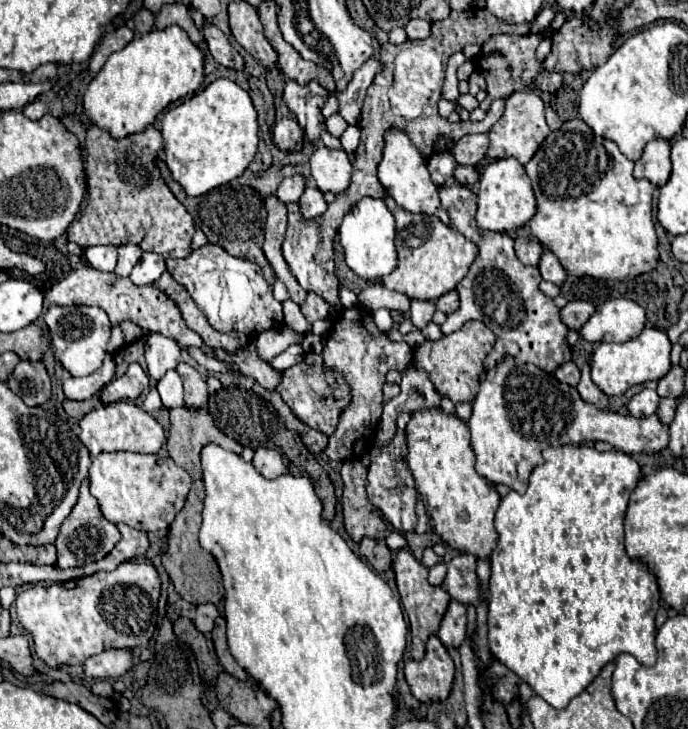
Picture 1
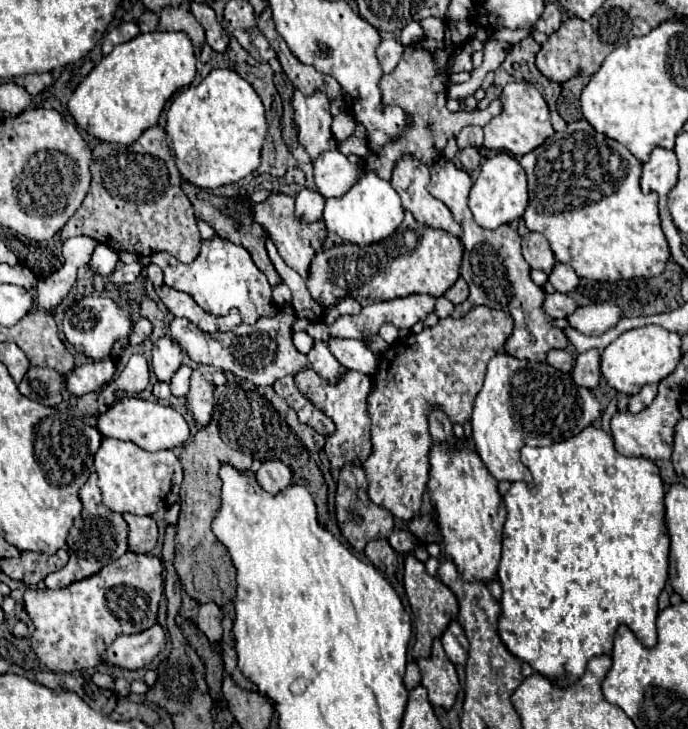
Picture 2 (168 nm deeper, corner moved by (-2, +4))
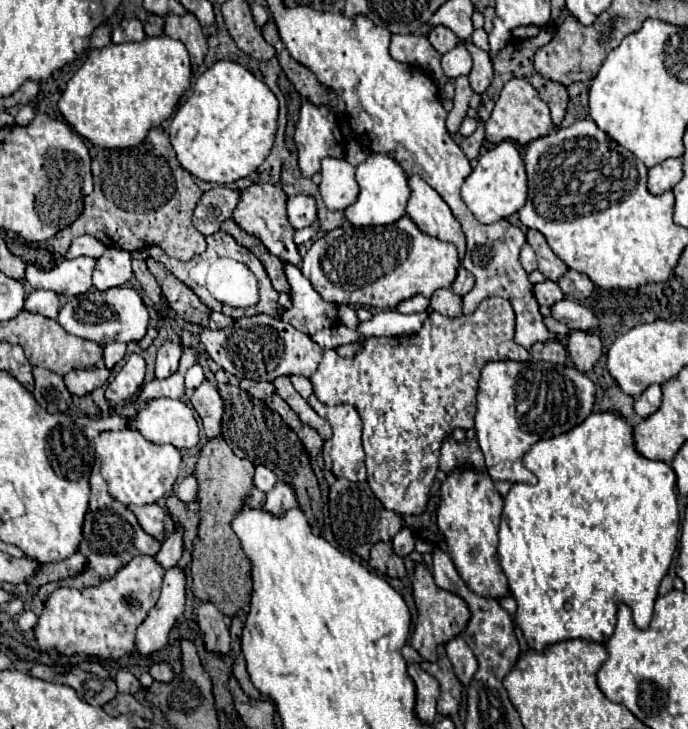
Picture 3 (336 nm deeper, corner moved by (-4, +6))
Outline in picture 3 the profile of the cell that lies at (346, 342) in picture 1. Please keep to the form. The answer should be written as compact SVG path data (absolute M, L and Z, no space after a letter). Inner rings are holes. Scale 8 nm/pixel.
M291 377L293 387L299 391L299 395L323 417L331 423L333 427L333 437L329 441L325 441L323 445L323 459L325 465L335 473L335 477L345 477L349 481L365 481L365 451L361 445L361 429L363 429L363 421L357 413L357 409L353 405L341 403L341 405L325 405L317 399L315 391L313 391L313 383L307 377Z

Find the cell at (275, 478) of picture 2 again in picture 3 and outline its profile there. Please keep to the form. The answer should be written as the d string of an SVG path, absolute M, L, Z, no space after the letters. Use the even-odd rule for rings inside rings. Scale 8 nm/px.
M277 481L275 487L271 491L267 491L267 499L265 499L263 507L269 513L283 513L285 509L291 509L295 505L297 505L297 499L295 499L293 487L283 481Z

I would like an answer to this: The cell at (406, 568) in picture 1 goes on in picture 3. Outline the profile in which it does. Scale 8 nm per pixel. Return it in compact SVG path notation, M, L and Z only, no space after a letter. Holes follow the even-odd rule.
M417 563L415 567L415 575L413 575L413 599L415 599L415 605L417 605L417 625L415 625L415 633L411 637L411 647L427 661L435 661L437 659L437 645L441 643L447 643L451 637L459 635L467 621L469 621L469 609L467 609L467 603L451 593L451 591L445 591L445 589L439 589L433 581L433 575L431 571L423 565L423 563Z

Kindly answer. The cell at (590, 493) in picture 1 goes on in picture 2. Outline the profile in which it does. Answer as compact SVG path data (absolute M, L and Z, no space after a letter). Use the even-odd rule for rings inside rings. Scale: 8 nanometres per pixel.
M593 425L583 429L579 435L561 443L553 443L549 447L523 447L521 461L531 471L533 485L527 487L525 483L511 483L511 489L503 497L505 509L507 509L507 521L503 529L503 551L501 551L501 563L499 563L499 573L497 573L503 585L499 635L505 647L521 661L527 661L537 673L549 679L555 679L561 685L569 685L585 673L587 661L591 657L611 653L615 631L623 623L637 635L637 639L645 647L653 647L657 643L657 627L655 627L655 619L659 611L657 597L665 587L667 569L669 569L669 531L665 527L665 503L663 503L665 487L659 475L659 467L651 459L625 457L617 453L613 445L613 437Z

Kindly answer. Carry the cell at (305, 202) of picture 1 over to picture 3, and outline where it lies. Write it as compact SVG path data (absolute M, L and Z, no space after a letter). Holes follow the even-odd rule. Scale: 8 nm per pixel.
M295 195L287 201L287 215L295 229L309 227L313 221L317 221L317 205L311 195Z

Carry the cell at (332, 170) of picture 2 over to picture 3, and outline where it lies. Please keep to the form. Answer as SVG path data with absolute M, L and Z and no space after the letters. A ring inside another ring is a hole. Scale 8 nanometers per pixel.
M325 157L321 161L319 191L329 211L343 211L359 195L359 185L355 181L355 167L345 159Z

